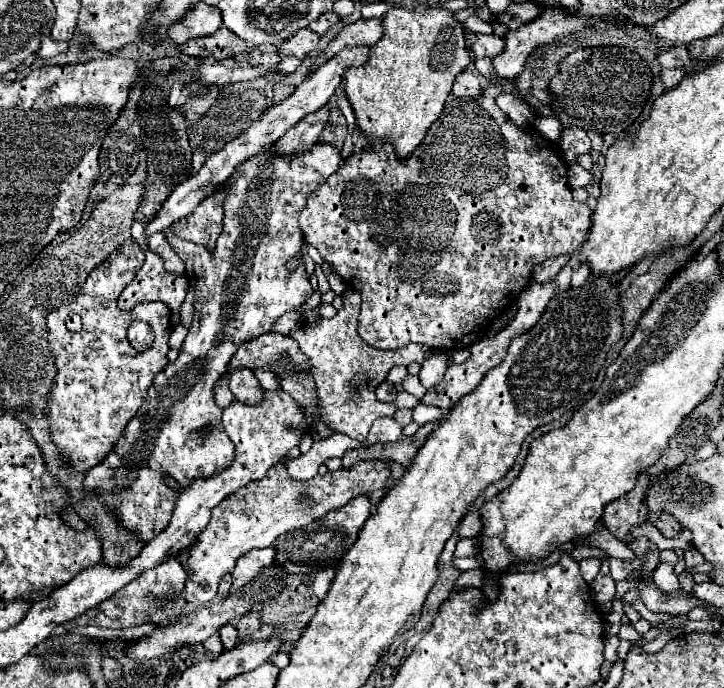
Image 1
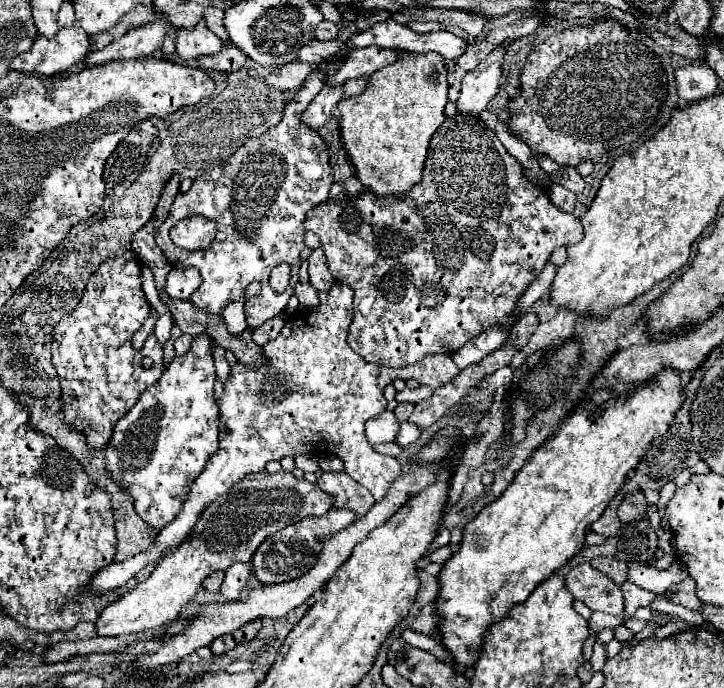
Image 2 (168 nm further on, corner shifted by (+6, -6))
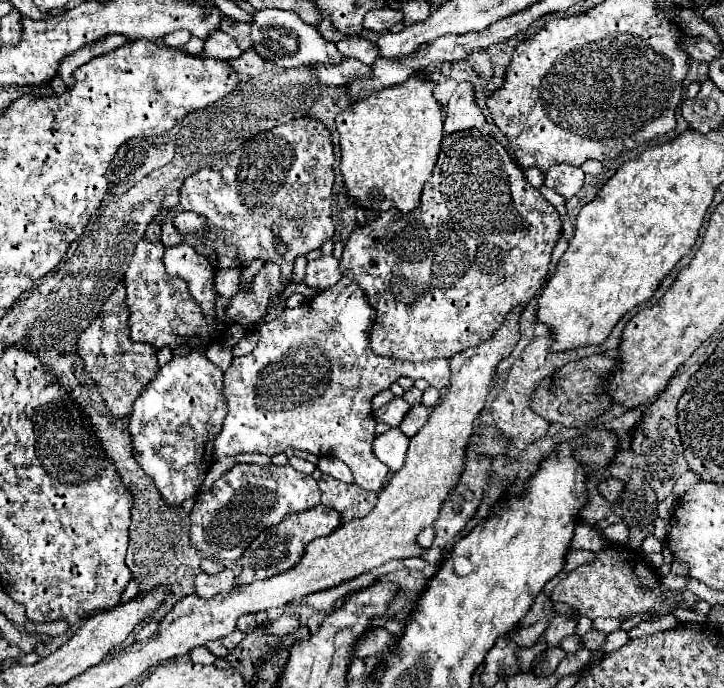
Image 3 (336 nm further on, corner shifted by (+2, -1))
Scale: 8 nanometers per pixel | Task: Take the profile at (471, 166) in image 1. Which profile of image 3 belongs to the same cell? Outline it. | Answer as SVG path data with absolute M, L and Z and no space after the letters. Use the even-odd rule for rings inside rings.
M469 129L463 133L455 133L449 135L441 141L441 153L437 159L437 165L433 169L433 175L429 177L429 181L423 187L423 195L421 195L421 205L417 211L411 211L407 215L401 215L395 209L389 209L387 213L377 215L375 221L365 223L363 227L355 227L355 231L351 233L345 251L341 255L341 273L349 279L353 279L369 297L371 307L375 307L377 317L375 317L375 325L373 331L369 335L369 345L377 355L385 355L385 357L393 357L393 359L401 359L401 361L425 361L425 359L449 359L455 353L461 353L469 347L479 345L481 341L487 341L503 323L505 315L515 307L515 305L527 305L545 285L547 281L547 273L549 273L549 261L551 261L551 251L555 247L555 241L559 239L561 233L561 217L557 213L557 209L539 193L539 189L531 187L529 181L525 179L523 171L513 163L513 159L507 155L507 151L491 137L481 133L479 129ZM417 285L425 285L431 287L429 293L421 295L423 289L417 293L411 293L411 287Z

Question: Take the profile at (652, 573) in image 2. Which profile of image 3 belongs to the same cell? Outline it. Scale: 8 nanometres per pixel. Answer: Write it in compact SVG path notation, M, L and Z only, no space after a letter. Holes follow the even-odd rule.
M669 573L669 575L663 575L661 581L673 591L685 591L687 589L687 577L679 577L679 575Z

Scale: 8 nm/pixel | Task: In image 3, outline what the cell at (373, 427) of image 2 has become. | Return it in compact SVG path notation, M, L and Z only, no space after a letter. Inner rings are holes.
M393 397L387 405L383 405L379 411L375 411L375 419L383 421L383 423L387 423L391 427L397 427L403 421L409 407L411 405L403 397Z

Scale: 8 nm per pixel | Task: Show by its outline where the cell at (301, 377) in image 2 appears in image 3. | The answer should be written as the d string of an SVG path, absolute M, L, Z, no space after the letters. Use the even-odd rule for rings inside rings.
M341 277L337 285L325 289L321 295L317 295L315 299L307 299L303 305L295 307L295 309L289 309L285 307L273 321L267 321L259 327L259 343L257 347L245 355L245 357L235 357L231 367L225 371L225 389L223 389L223 395L227 399L227 405L229 405L229 413L225 417L225 423L223 423L223 429L221 429L221 435L215 439L215 459L217 457L225 457L225 455L239 455L239 453L261 453L261 455L277 455L277 453L283 453L287 447L293 447L293 449L299 449L299 451L307 451L307 453L313 453L317 457L337 457L341 459L345 465L349 465L349 469L353 471L353 477L355 477L355 483L367 491L381 491L381 487L385 485L387 481L387 467L373 455L371 451L371 443L375 439L375 419L373 419L373 411L371 411L371 399L387 389L391 383L395 383L401 375L407 375L407 377L413 377L413 379L425 379L431 387L439 389L439 391L445 391L449 387L449 359L431 359L431 361L419 361L419 363L411 363L411 361L399 361L399 359L391 359L391 357L377 357L371 349L369 349L369 329L373 327L373 307L369 305L369 299L363 295L361 287L355 285L349 277Z

